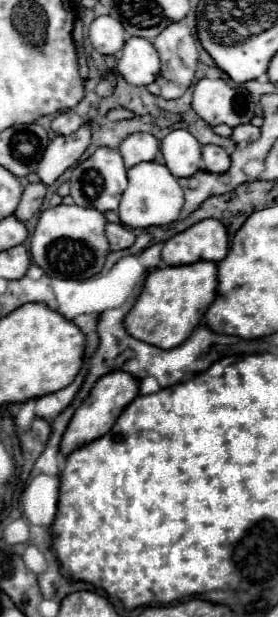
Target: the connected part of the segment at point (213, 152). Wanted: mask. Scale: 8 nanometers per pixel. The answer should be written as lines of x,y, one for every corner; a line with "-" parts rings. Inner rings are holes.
203,145
203,165
209,173
225,173
229,169
229,153
217,145

